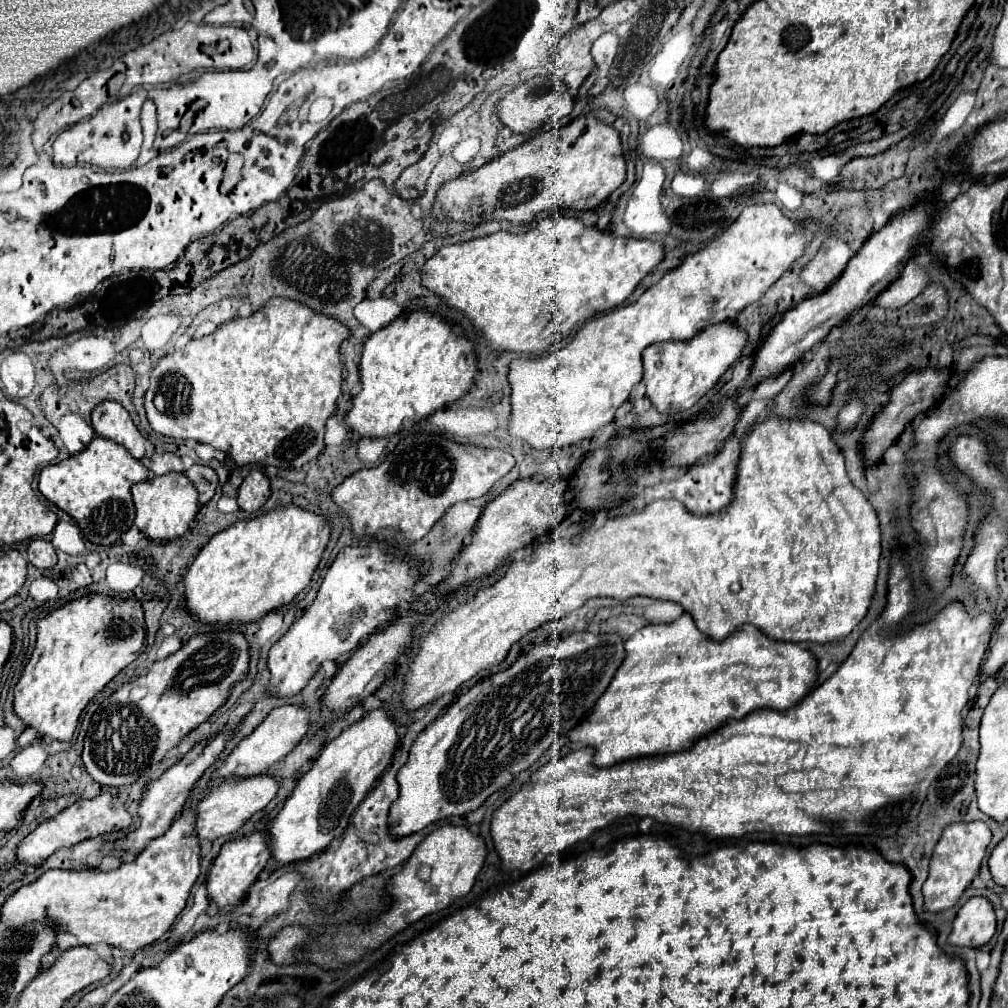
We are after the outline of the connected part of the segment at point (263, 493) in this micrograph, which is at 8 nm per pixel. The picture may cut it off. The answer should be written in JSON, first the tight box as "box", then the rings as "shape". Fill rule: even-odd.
{"box":[237,470,271,514],"shape":[[[251,470],[239,488],[239,496],[237,496],[239,508],[253,514],[267,502],[269,494],[271,494],[269,478],[261,470]]]}

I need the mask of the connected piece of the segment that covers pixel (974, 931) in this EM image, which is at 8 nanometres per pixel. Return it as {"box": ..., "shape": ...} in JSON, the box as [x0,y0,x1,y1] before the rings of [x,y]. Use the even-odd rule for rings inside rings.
{"box":[947,898,995,948],"shape":[[[969,898],[959,908],[947,942],[959,948],[981,948],[993,938],[995,922],[995,910],[987,898]]]}

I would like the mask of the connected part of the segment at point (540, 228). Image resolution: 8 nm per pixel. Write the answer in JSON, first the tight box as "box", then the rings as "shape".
{"box":[421,214,665,354],"shape":[[[557,214],[557,216],[547,216],[543,220],[539,220],[539,224],[529,230],[529,232],[521,232],[521,234],[511,234],[505,230],[499,230],[495,234],[489,236],[481,236],[481,238],[473,238],[469,242],[463,244],[453,244],[453,246],[443,246],[441,250],[437,250],[423,266],[421,270],[421,278],[423,284],[433,290],[437,296],[441,296],[445,302],[449,302],[451,308],[457,308],[459,312],[463,312],[467,318],[471,318],[473,326],[487,338],[489,346],[493,350],[511,350],[511,352],[525,352],[525,354],[541,354],[547,352],[549,346],[559,338],[569,338],[577,326],[581,326],[583,322],[587,322],[589,318],[595,318],[597,314],[603,314],[607,310],[617,308],[619,304],[623,304],[631,292],[637,288],[637,284],[665,258],[665,246],[661,242],[651,242],[651,240],[639,240],[639,238],[617,238],[613,236],[609,230],[599,230],[595,226],[585,226],[581,222],[579,216],[565,216],[565,214]]]}

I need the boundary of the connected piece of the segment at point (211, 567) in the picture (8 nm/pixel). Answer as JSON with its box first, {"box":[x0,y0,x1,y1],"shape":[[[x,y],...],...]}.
{"box":[183,504,331,626],"shape":[[[295,504],[279,506],[257,518],[235,522],[233,526],[217,532],[199,550],[195,562],[185,572],[183,586],[185,586],[185,598],[187,598],[189,612],[197,620],[203,620],[207,624],[223,622],[223,624],[243,626],[251,620],[263,618],[271,610],[277,610],[289,604],[311,582],[311,576],[317,564],[321,562],[323,550],[327,548],[329,536],[331,536],[329,520],[325,520],[323,516],[311,510],[295,506]]]}

